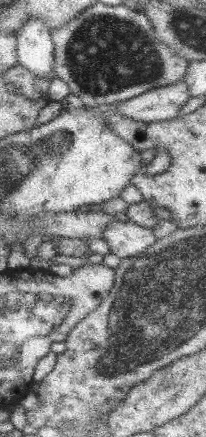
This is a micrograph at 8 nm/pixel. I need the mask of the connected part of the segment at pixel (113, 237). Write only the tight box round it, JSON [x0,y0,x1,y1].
[101,221,156,261]

